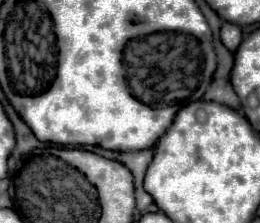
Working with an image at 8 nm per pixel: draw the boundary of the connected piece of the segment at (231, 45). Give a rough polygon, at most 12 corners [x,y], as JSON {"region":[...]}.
{"region":[[232,22],[220,30],[222,44],[230,52],[242,42],[242,30]]}

